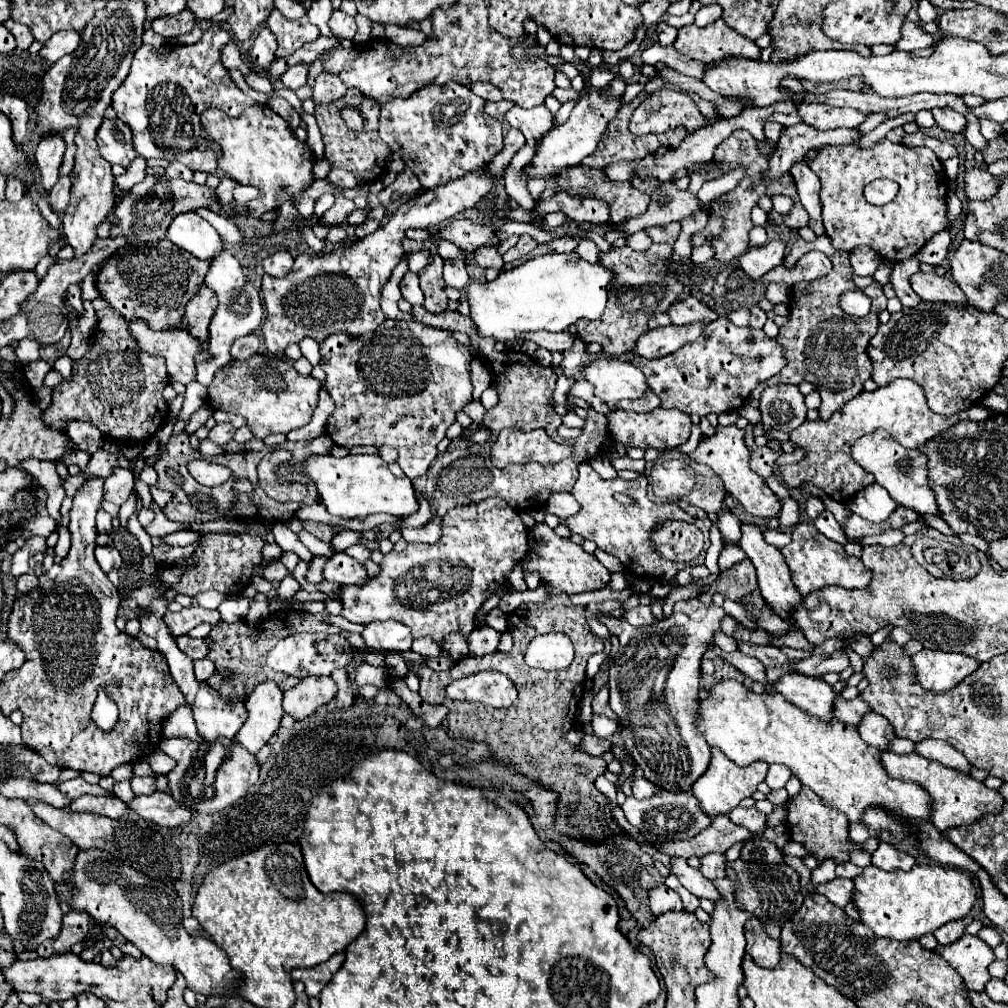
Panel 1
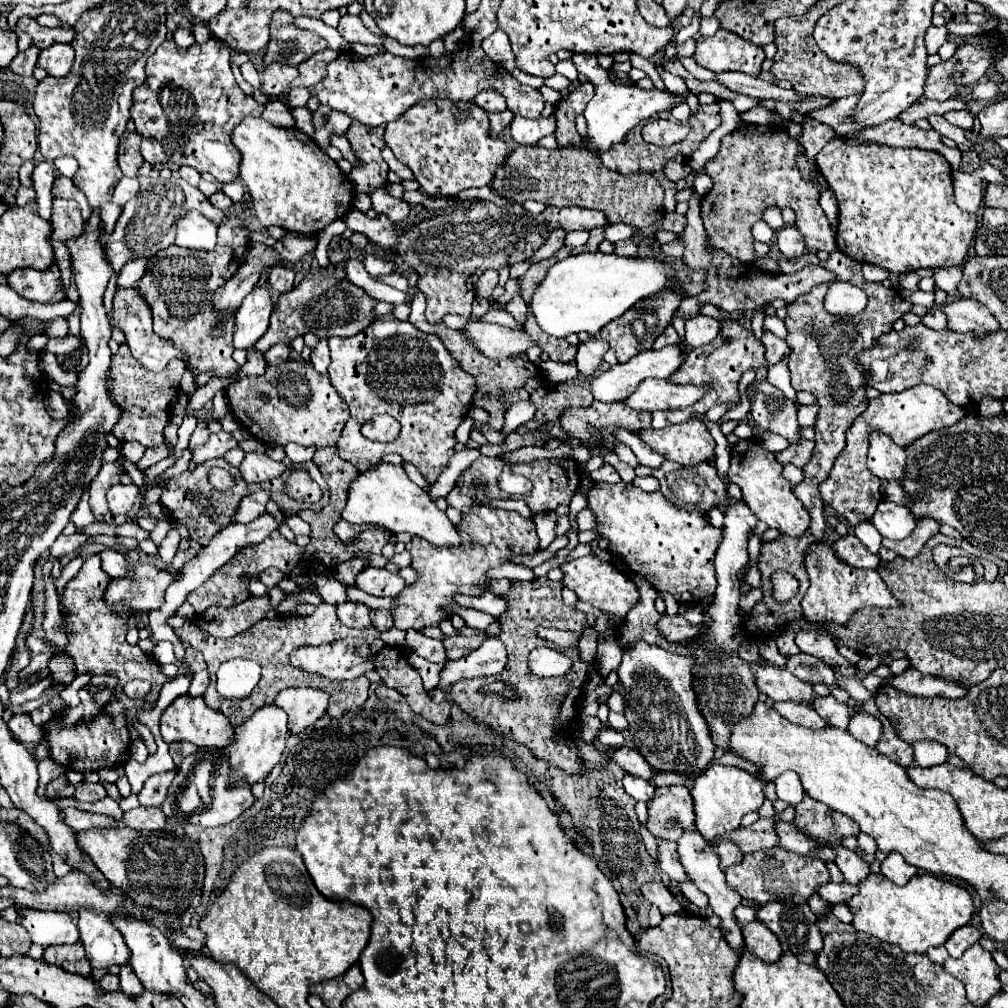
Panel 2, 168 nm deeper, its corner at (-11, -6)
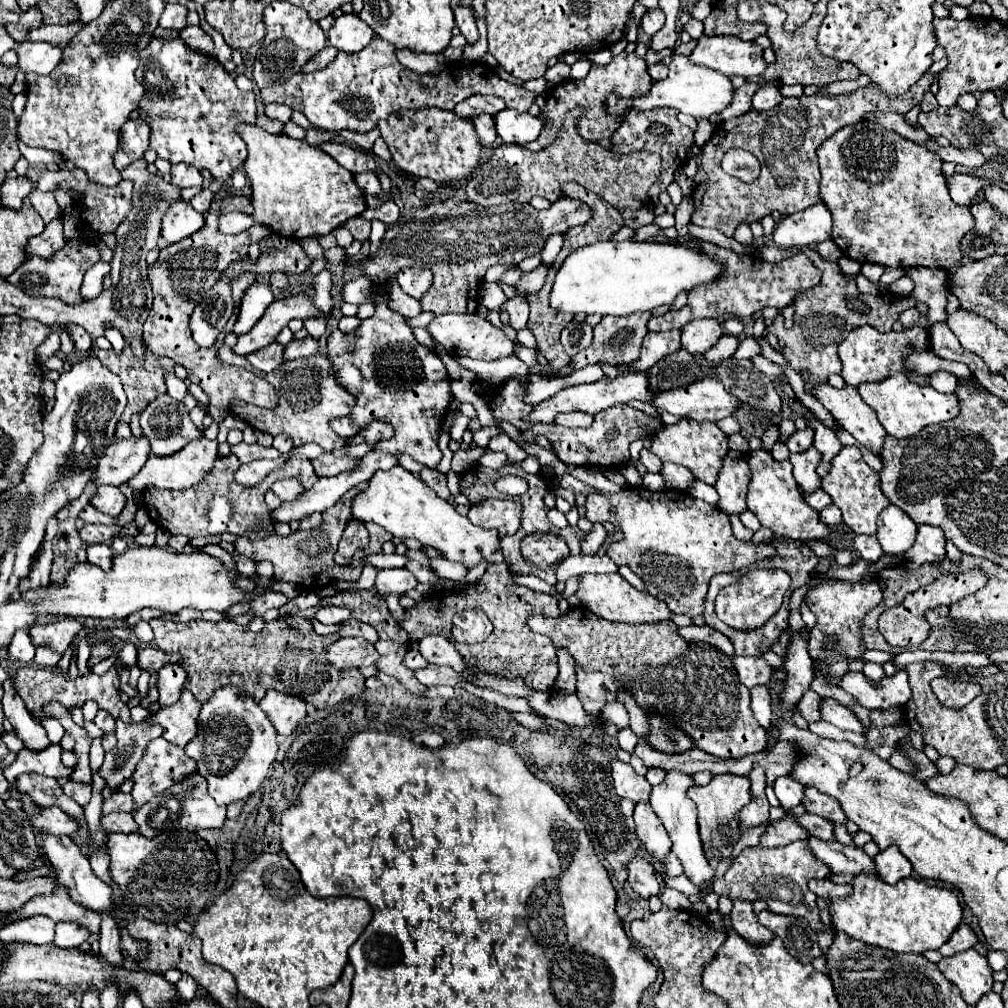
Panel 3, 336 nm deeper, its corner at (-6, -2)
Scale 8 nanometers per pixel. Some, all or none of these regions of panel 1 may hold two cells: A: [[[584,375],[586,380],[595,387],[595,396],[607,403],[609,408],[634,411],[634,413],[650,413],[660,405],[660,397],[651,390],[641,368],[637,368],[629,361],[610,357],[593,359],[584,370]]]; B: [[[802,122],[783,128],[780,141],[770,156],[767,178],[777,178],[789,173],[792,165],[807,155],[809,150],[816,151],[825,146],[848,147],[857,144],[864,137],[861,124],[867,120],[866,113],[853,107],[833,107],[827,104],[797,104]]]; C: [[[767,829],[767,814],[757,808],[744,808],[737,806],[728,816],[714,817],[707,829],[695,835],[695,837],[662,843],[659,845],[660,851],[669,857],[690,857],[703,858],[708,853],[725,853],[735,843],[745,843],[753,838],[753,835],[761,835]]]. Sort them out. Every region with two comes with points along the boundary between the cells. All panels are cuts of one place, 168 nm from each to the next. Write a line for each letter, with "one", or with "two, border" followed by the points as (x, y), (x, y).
A: two, border (650, 390), (640, 399), (619, 400), (614, 407)
B: two, border (802, 122), (811, 124), (819, 129), (859, 128)
C: two, border (728, 815), (734, 822), (754, 833)

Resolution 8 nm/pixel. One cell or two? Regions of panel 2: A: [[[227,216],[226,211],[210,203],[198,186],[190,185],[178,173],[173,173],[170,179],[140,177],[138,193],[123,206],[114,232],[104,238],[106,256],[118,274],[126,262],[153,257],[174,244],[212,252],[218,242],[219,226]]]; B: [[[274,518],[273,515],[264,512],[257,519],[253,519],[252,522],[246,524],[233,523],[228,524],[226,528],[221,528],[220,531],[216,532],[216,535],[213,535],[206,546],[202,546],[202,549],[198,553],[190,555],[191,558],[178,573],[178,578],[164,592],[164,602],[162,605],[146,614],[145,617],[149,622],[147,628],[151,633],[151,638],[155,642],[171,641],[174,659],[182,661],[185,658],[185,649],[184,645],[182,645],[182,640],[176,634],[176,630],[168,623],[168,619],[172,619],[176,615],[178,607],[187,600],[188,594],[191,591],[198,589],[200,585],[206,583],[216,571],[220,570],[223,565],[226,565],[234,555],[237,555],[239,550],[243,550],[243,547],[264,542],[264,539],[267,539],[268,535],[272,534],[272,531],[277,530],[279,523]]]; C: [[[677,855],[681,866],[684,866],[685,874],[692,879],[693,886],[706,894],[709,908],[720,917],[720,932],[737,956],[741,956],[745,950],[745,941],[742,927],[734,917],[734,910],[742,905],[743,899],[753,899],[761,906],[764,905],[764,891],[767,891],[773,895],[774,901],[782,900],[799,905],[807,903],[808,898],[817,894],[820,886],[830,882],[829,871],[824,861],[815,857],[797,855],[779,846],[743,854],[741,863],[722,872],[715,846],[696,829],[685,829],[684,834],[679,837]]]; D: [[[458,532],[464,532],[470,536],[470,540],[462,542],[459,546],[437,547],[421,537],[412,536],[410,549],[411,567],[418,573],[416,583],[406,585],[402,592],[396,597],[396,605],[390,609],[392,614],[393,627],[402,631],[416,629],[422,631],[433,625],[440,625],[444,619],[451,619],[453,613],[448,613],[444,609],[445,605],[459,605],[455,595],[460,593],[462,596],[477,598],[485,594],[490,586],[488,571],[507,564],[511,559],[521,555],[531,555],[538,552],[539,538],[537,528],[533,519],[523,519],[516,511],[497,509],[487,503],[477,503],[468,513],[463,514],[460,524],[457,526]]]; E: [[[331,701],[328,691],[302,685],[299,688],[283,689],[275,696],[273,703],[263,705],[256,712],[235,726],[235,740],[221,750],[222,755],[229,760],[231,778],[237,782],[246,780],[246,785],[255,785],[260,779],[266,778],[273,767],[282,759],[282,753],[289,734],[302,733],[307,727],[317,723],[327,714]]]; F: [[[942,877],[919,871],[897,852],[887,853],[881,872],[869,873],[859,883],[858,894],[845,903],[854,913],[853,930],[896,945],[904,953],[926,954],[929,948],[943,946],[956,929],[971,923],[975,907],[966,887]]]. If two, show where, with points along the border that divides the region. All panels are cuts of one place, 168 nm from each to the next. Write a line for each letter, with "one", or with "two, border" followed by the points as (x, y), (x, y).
A: two, border (218, 226), (199, 211), (189, 210), (177, 221), (174, 243)
B: one
C: two, border (725, 872), (725, 881), (743, 898)
D: one
E: two, border (273, 702), (286, 715), (286, 725), (290, 732)
F: two, border (881, 871), (889, 880), (899, 885), (904, 884), (920, 871)

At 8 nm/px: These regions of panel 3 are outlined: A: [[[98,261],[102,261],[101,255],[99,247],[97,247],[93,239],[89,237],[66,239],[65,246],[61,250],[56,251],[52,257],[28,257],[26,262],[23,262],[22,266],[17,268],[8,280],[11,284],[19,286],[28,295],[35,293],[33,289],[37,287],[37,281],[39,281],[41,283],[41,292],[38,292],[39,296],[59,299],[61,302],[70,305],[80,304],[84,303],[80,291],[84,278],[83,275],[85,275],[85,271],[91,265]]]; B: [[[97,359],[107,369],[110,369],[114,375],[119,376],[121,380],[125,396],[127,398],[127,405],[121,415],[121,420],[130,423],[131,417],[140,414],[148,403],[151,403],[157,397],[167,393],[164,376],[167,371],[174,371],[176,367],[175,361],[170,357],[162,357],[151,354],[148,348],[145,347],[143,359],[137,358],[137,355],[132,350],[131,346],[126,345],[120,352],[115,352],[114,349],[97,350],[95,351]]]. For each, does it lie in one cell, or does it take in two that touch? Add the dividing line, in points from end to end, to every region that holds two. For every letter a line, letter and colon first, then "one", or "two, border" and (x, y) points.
A: one
B: one

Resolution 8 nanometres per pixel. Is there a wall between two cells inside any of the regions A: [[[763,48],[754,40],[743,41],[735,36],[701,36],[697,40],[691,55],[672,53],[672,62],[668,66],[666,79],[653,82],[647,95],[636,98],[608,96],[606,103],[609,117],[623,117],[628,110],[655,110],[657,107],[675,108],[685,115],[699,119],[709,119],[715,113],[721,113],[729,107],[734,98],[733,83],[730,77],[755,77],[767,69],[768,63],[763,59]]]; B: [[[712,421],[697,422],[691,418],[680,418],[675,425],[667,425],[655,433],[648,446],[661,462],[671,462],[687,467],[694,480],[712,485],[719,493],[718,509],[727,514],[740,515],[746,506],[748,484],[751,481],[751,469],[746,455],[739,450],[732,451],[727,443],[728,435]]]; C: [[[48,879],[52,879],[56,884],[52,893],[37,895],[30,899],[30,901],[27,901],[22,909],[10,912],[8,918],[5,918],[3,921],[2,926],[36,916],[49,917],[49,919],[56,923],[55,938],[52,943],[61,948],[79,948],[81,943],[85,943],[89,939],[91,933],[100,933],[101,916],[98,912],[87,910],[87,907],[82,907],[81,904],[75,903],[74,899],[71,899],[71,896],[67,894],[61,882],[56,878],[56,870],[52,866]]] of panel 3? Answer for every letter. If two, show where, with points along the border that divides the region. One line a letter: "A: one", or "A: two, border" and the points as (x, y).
A: two, border (688, 56), (695, 64), (718, 70), (729, 77)
B: two, border (730, 450), (722, 460), (714, 480), (714, 485)
C: two, border (56, 924), (59, 921), (74, 922), (84, 926), (90, 933)

